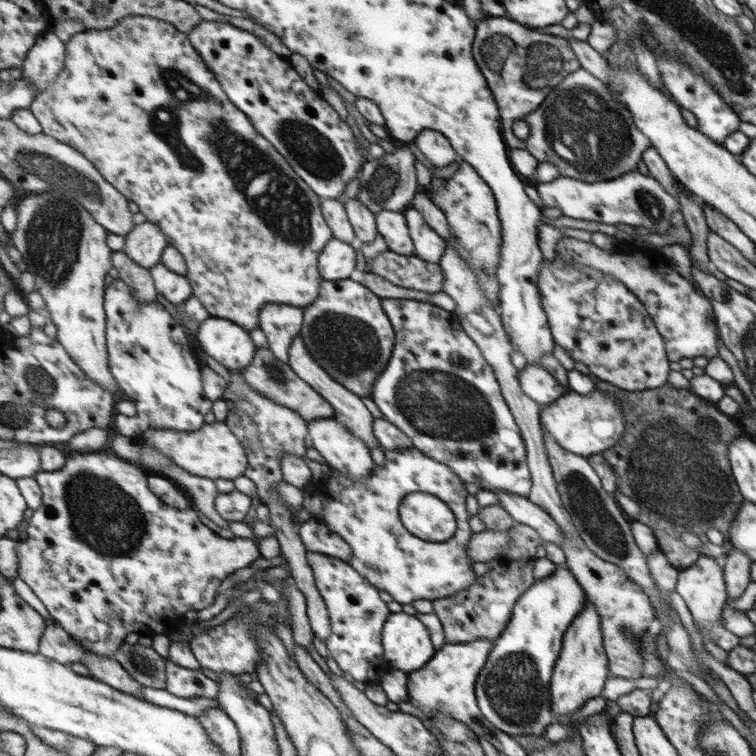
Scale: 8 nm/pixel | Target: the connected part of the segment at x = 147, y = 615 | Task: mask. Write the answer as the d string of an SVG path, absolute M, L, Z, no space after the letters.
M67 452L68 460L64 470L55 470L54 472L40 471L36 478L42 486L45 494L44 505L34 513L29 522L29 537L25 540L18 540L18 551L20 552L20 578L31 586L39 597L47 604L51 610L53 618L65 626L66 631L72 635L78 642L81 642L88 650L97 652L102 656L115 656L115 654L127 642L127 637L131 633L141 633L148 636L156 637L162 634L162 624L166 624L166 634L168 628L172 626L172 618L174 618L174 608L176 608L176 616L184 616L190 610L204 610L212 604L216 604L216 596L220 586L224 584L224 580L228 576L234 574L236 570L248 568L252 563L262 557L262 552L258 546L258 539L237 537L233 539L223 538L219 536L210 526L206 526L200 518L197 509L189 510L179 509L169 506L165 501L161 500L150 488L148 476L142 468L124 462L108 452L102 454L92 454L92 452Z

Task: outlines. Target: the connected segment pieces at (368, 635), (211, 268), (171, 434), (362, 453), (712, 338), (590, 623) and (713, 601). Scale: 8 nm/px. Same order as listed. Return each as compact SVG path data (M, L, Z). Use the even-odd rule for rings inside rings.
M309 552L308 562L315 570L319 593L326 603L330 622L330 637L326 645L330 657L334 658L338 666L352 678L365 683L374 682L385 674L362 672L362 670L386 670L386 662L382 658L381 634L390 614L384 600L380 600L380 592L366 577L363 577L353 566L324 553Z
M130 16L112 28L92 29L76 34L67 42L67 54L66 69L58 77L58 81L48 91L38 94L31 106L34 114L43 124L43 132L80 150L86 158L96 164L112 184L140 206L140 211L148 220L161 226L169 243L186 257L189 263L188 276L193 282L194 294L200 297L213 316L237 321L252 332L261 328L262 309L267 304L282 303L304 308L313 305L320 296L321 284L324 282L319 273L318 257L326 243L332 239L333 233L322 218L323 212L320 212L318 193L298 174L297 169L274 147L274 144L257 129L249 113L244 112L228 96L216 74L193 46L188 34L180 32L174 24L152 16ZM258 176L262 178L262 186L252 186L254 180L258 180Z
M217 421L214 424L206 423L202 430L194 432L182 430L148 430L144 434L144 440L148 444L154 444L158 450L174 458L176 464L186 468L188 472L196 476L204 476L214 480L226 478L236 480L244 476L250 468L249 452L241 437L225 421Z
M333 417L313 420L309 423L309 429L313 446L326 460L330 468L338 472L344 472L350 480L360 480L372 474L376 464L372 461L370 449L363 440L354 436L340 421Z
M565 236L555 250L556 257L562 257L566 262L595 268L622 281L637 296L637 300L644 304L651 319L656 322L656 328L665 339L668 357L673 362L678 362L681 358L712 358L719 355L713 303L683 276L676 275L674 280L670 280L670 276L666 276L658 264L646 264L646 260L638 260L638 256L626 256L626 252L620 252L620 248L618 252L610 252L598 248L594 243L580 242L573 237Z
M587 600L585 607L576 615L563 637L563 645L553 668L550 681L551 711L555 722L559 716L576 712L586 700L596 698L604 690L608 678L608 660L602 646L602 625L596 603Z
M699 555L698 563L684 570L679 570L675 590L684 599L690 614L694 618L694 625L696 625L702 638L712 640L716 646L720 646L726 652L732 651L733 648L740 645L739 637L728 632L722 626L723 608L730 603L728 601L728 584L726 584L724 577L724 566L720 566L712 557Z

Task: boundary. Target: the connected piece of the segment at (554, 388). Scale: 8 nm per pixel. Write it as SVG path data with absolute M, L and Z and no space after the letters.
M527 364L520 370L521 388L540 405L556 402L568 388L540 364Z

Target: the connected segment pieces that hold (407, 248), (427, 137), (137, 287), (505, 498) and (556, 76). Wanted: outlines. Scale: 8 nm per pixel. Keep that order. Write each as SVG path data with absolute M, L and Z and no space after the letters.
M378 210L375 215L377 230L385 238L388 251L402 255L414 255L415 248L411 239L404 213L393 210Z
M426 129L421 131L412 143L418 147L420 153L424 154L428 162L437 168L444 168L444 166L458 160L452 142L441 132Z
M123 250L113 254L113 261L121 278L127 282L130 289L134 290L138 300L143 303L157 302L159 291L151 269L138 264L129 253Z
M490 490L490 492L498 496L499 505L505 508L516 523L534 528L545 543L552 542L556 545L563 543L564 534L561 526L543 508L533 504L528 498L513 493L502 490Z
M490 16L478 22L473 52L488 88L496 96L502 120L502 138L512 149L524 149L526 144L512 133L512 124L536 110L568 74L581 69L576 54L570 48L568 39L535 31L507 17Z

